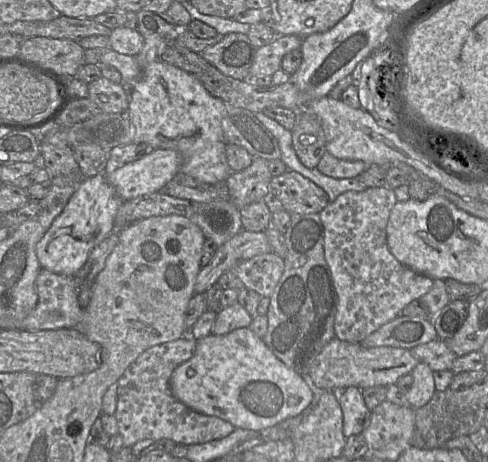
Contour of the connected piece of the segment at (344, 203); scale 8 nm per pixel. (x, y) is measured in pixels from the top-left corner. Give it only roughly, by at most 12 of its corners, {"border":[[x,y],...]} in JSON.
{"border":[[394,189],[319,213],[335,337],[360,343],[433,286],[387,247]]}

